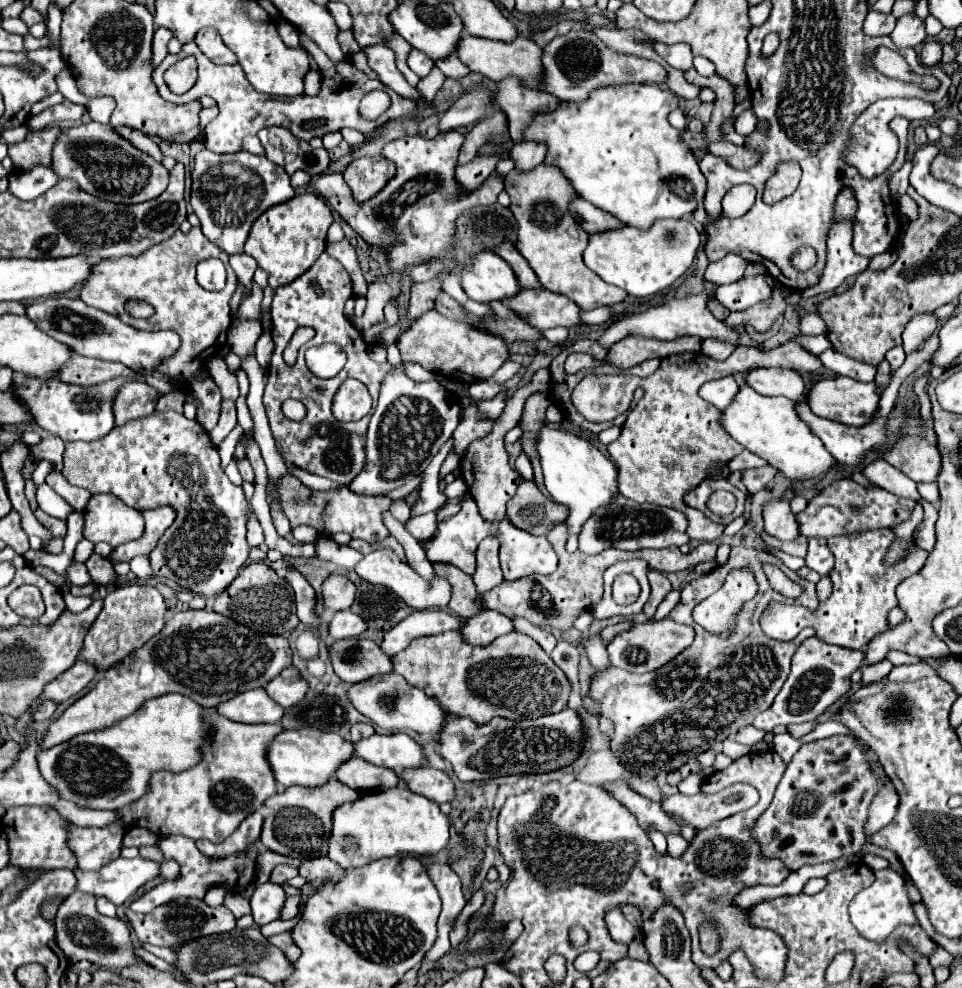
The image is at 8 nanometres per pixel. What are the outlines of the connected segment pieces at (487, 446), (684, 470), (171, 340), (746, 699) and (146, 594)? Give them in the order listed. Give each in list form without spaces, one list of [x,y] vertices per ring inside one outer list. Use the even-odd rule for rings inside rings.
[[[538,369],[532,377],[532,381],[524,387],[520,387],[508,401],[506,401],[506,409],[504,413],[498,417],[494,429],[490,435],[486,435],[484,439],[480,441],[474,441],[460,467],[462,467],[462,473],[464,473],[464,481],[468,485],[468,493],[476,499],[478,503],[478,509],[480,509],[480,515],[490,521],[490,523],[496,523],[496,521],[502,521],[506,517],[506,503],[514,497],[516,493],[516,487],[520,483],[520,475],[508,465],[508,453],[504,449],[504,435],[514,427],[518,425],[520,417],[522,417],[522,409],[524,409],[524,401],[532,395],[532,393],[548,393],[550,391],[550,373],[548,369]],[[476,463],[476,467],[474,467]]]
[[[794,341],[770,351],[754,345],[738,345],[726,361],[716,361],[702,353],[678,353],[664,357],[658,371],[644,379],[642,387],[646,393],[638,401],[638,407],[628,415],[620,439],[608,445],[610,459],[616,463],[620,473],[620,493],[636,503],[668,505],[676,511],[684,511],[690,523],[688,535],[692,535],[694,541],[720,539],[726,525],[714,523],[704,511],[688,507],[684,503],[684,495],[708,477],[710,467],[730,463],[744,447],[720,425],[722,411],[706,403],[698,395],[698,389],[706,381],[734,373],[750,373],[756,367],[786,367],[800,373],[816,373],[822,363],[816,355],[808,353]]]
[[[64,295],[30,303],[26,315],[48,335],[60,339],[62,343],[68,343],[74,353],[104,361],[116,361],[140,373],[152,373],[180,347],[180,335],[176,335],[176,331],[140,331],[122,323],[118,317],[106,311],[86,305],[82,299],[68,299]]]
[[[732,547],[728,563],[714,567],[700,579],[690,581],[682,589],[680,603],[670,613],[670,619],[674,619],[676,623],[688,623],[696,629],[696,639],[692,647],[688,647],[688,651],[678,655],[672,663],[668,663],[668,667],[662,667],[654,673],[636,675],[610,667],[594,675],[590,695],[592,699],[600,701],[600,713],[614,721],[616,731],[610,747],[616,749],[618,757],[626,763],[630,771],[650,777],[656,777],[660,771],[670,773],[682,767],[688,759],[694,759],[698,751],[706,751],[710,745],[716,745],[734,735],[740,727],[752,725],[754,717],[772,705],[774,697],[778,695],[790,673],[790,659],[794,651],[806,637],[814,635],[814,629],[808,627],[796,639],[786,643],[768,639],[760,631],[758,619],[770,599],[780,599],[788,603],[784,595],[770,587],[762,571],[762,563],[772,563],[780,567],[788,579],[800,581],[800,587],[804,589],[804,593],[800,595],[800,605],[810,611],[818,609],[816,585],[800,579],[798,573],[790,571],[778,557],[766,551]],[[740,567],[752,567],[754,579],[758,583],[758,593],[740,613],[734,637],[728,641],[716,639],[712,633],[692,623],[692,609],[696,607],[696,603],[712,595],[712,591],[718,591],[732,569]]]
[[[146,581],[126,585],[108,593],[98,619],[94,621],[92,629],[84,639],[84,649],[80,655],[86,661],[96,663],[100,669],[110,669],[112,665],[120,663],[126,655],[130,655],[136,647],[142,647],[148,639],[152,639],[152,635],[156,635],[164,627],[166,609],[168,607],[160,591]]]

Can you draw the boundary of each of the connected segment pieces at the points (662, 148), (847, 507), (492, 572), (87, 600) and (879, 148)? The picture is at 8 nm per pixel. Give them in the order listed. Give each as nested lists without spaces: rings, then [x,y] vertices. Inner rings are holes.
[[[602,87],[600,91],[592,91],[590,99],[584,103],[564,103],[564,107],[560,107],[556,115],[548,115],[548,119],[540,115],[540,123],[532,123],[532,131],[528,131],[524,139],[548,143],[544,163],[560,167],[582,199],[632,227],[650,229],[658,219],[682,219],[692,215],[706,195],[706,177],[698,169],[696,157],[680,143],[680,131],[668,123],[668,113],[676,107],[678,97],[666,87]]]
[[[838,479],[826,489],[822,489],[808,507],[796,515],[800,523],[800,531],[806,537],[834,537],[834,535],[854,535],[870,529],[882,529],[882,527],[896,527],[898,523],[906,521],[910,513],[914,511],[916,501],[896,497],[894,493],[882,489],[882,487],[864,487],[858,483],[852,483],[852,479]],[[854,505],[860,511],[854,511]]]
[[[485,538],[476,551],[476,573],[474,583],[478,591],[490,591],[492,587],[502,583],[502,569],[498,561],[500,543],[495,538]]]
[[[66,581],[62,585],[62,593],[64,593],[64,601],[66,601],[66,609],[72,611],[72,613],[80,613],[84,611],[90,603],[92,603],[92,597],[82,597],[82,599],[74,599],[74,595],[70,593],[70,583]]]
[[[912,98],[882,99],[878,103],[872,103],[850,127],[850,137],[846,147],[842,149],[842,161],[850,167],[854,167],[864,179],[874,179],[888,171],[888,167],[894,163],[898,153],[898,137],[890,129],[890,121],[896,116],[903,116],[909,120],[928,119],[935,114],[934,105],[923,100]]]

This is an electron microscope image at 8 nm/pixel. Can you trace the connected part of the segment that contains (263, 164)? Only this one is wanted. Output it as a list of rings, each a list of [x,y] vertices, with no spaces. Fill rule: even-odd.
[[[204,149],[194,159],[190,205],[202,223],[202,233],[208,239],[212,239],[212,243],[216,243],[218,247],[224,247],[224,251],[228,251],[228,255],[244,251],[244,243],[248,239],[248,233],[250,233],[254,221],[264,211],[268,211],[274,205],[280,205],[284,201],[290,201],[294,195],[296,193],[290,185],[290,177],[284,171],[284,167],[268,161],[266,157],[258,157],[258,155],[246,153],[246,151],[240,151],[236,155],[216,155],[216,153]]]

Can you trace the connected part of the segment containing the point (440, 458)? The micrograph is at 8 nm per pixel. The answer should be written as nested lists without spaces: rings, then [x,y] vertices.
[[[452,437],[445,443],[436,457],[432,459],[432,463],[428,465],[428,469],[424,471],[424,481],[420,485],[420,499],[416,501],[416,505],[412,507],[412,517],[414,515],[422,515],[428,511],[436,511],[440,505],[444,505],[448,499],[438,491],[439,472],[442,463],[452,448]]]

